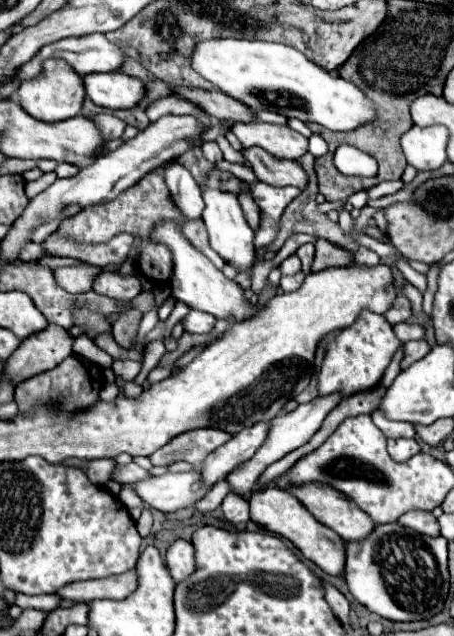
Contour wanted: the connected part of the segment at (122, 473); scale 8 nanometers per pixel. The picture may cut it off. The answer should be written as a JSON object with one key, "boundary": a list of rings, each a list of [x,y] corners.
{"boundary":[[[129,463],[129,465],[117,465],[115,473],[113,473],[113,481],[117,483],[137,483],[151,477],[149,471],[145,471],[143,467],[139,467],[137,463]]]}

